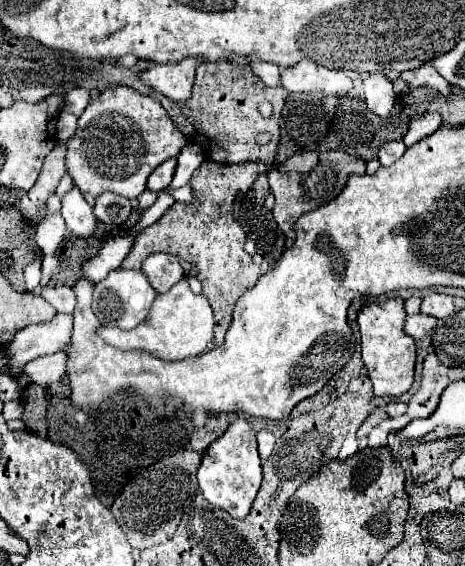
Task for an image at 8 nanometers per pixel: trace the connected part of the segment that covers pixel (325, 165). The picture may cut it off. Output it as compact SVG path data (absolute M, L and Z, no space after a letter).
M303 151L303 153L295 153L293 157L289 157L283 163L275 163L269 171L269 185L271 185L271 193L275 195L273 219L277 221L279 229L285 233L285 237L293 239L295 221L301 215L333 201L345 187L347 179L351 175L363 175L365 167L367 165L363 159L351 157L343 151L323 151L323 153L321 151Z

